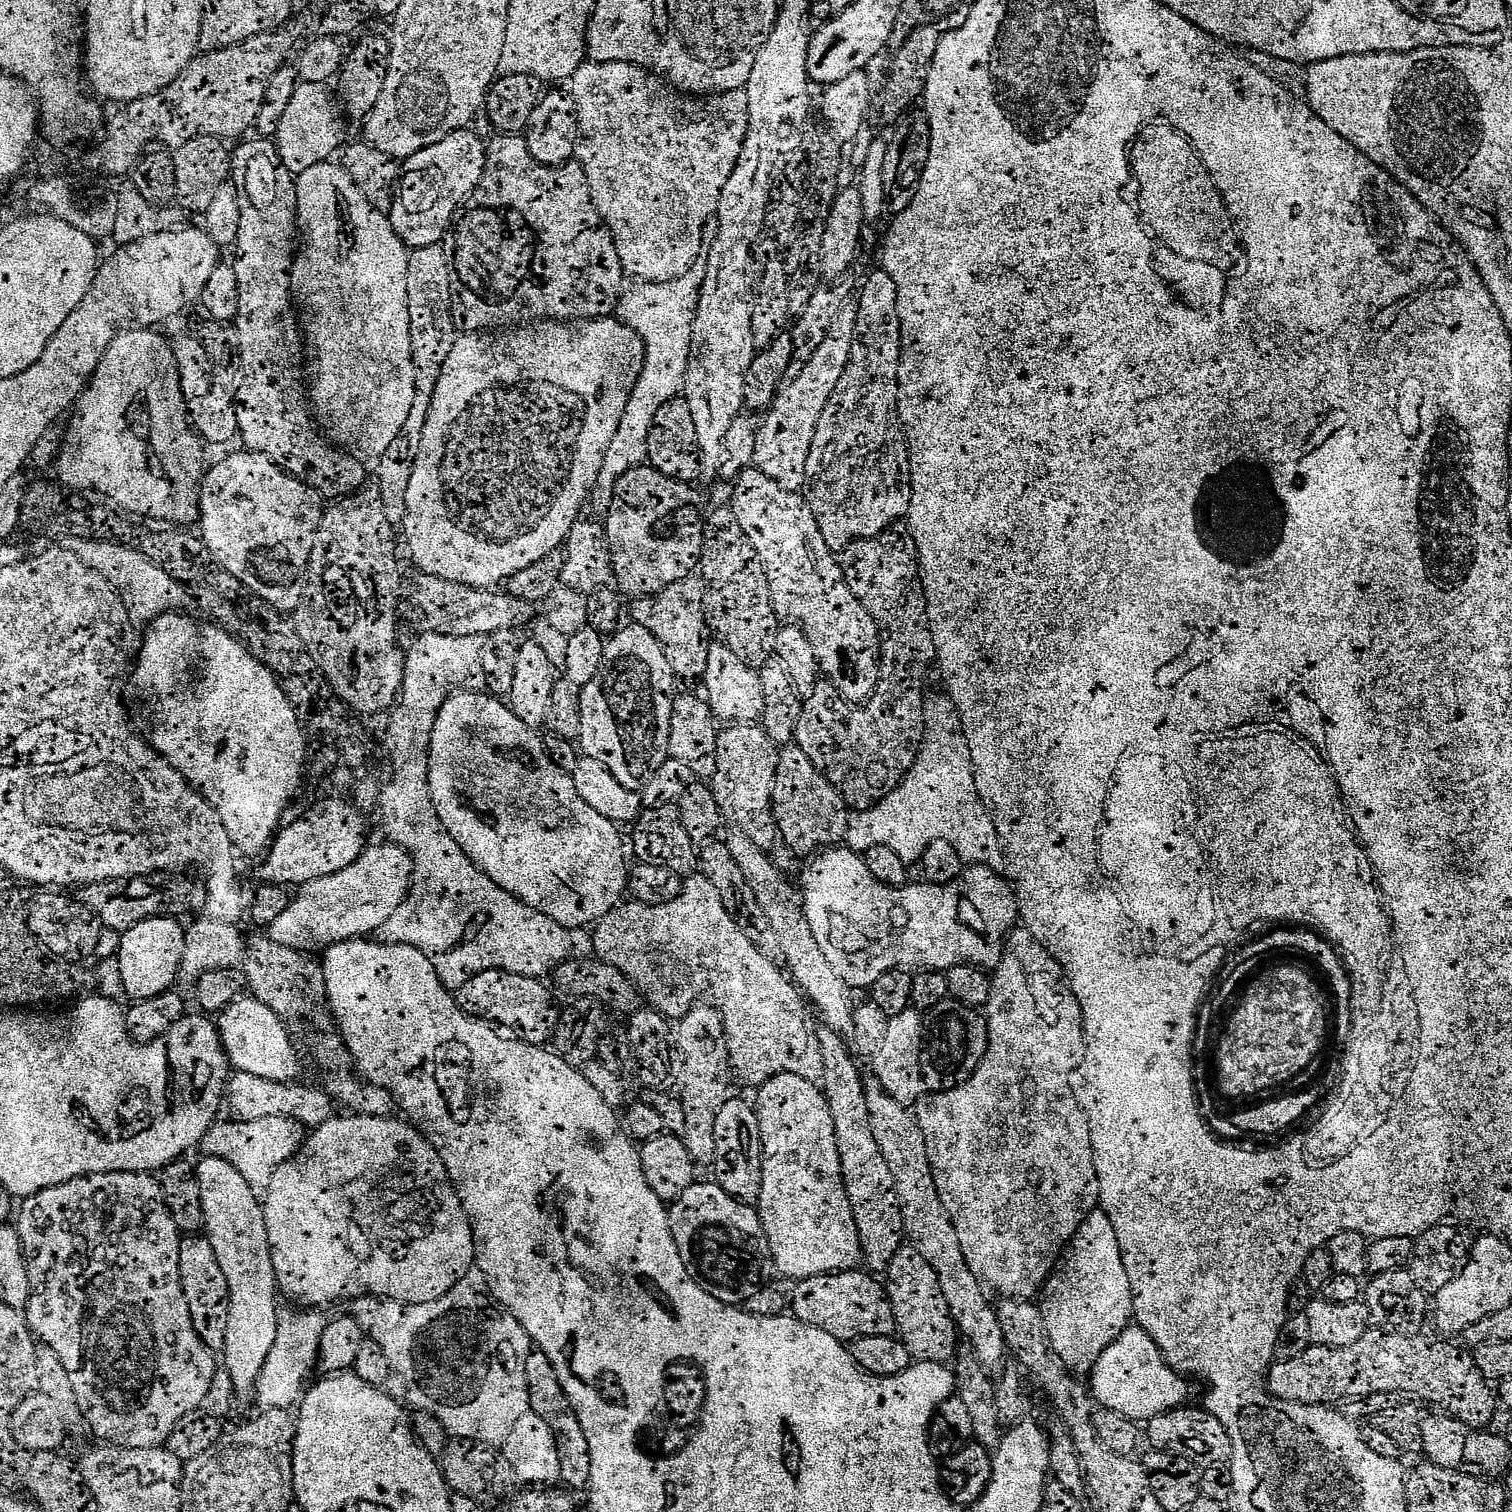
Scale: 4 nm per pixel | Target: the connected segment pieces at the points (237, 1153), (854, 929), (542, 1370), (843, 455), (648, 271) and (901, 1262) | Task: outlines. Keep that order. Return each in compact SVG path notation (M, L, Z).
M270 1116L262 1118L258 1122L242 1122L241 1120L229 1119L228 1124L217 1122L212 1129L204 1135L202 1145L205 1157L214 1157L230 1162L242 1178L253 1186L267 1177L278 1162L283 1162L296 1155L300 1151L300 1145L306 1139L305 1125L299 1124L297 1120L292 1120L288 1116Z
M836 846L825 852L828 852L825 856L817 855L817 860L804 872L802 899L810 930L814 930L814 938L822 954L826 954L826 959L834 970L924 969L947 974L960 965L971 965L983 970L999 968L1004 959L1006 941L1017 927L1015 924L1018 924L1020 906L1016 902L1013 885L995 870L988 869L984 864L977 864L965 867L961 875L949 884L909 882L903 888L891 888L878 882L874 874L870 874L868 861L861 853L853 852L847 846Z
M534 1350L526 1358L526 1386L530 1394L530 1411L538 1414L538 1418L542 1418L542 1422L546 1422L546 1426L550 1426L550 1430L554 1432L558 1446L558 1462L562 1462L560 1484L568 1490L587 1489L590 1485L590 1446L586 1442L586 1434L582 1434L582 1426L568 1401L568 1395L558 1382L558 1374L550 1358L546 1358L546 1354L538 1350Z
M883 270L876 273L864 284L864 290L860 296L860 304L856 308L856 340L850 350L850 362L842 374L842 382L838 382L836 393L830 398L826 410L822 410L822 418L818 418L818 426L814 434L814 442L808 459L808 479L806 481L806 499L808 505L814 510L814 518L818 518L818 525L822 527L822 538L826 538L826 546L837 554L843 553L854 542L869 540L875 536L882 536L893 526L905 519L910 510L912 501L912 475L910 474L910 462L908 461L908 441L904 439L904 430L900 417L896 410L896 398L900 395L900 383L898 382L898 366L900 365L900 315L896 309L898 302L898 290L894 286L894 278Z
M585 62L576 69L570 78L571 84L570 95L576 105L576 123L580 125L578 163L584 167L584 173L592 191L592 201L604 227L612 235L624 271L631 279L633 276L633 281L636 282L671 285L672 280L682 279L695 266L696 259L698 261L701 259L702 253L705 251L704 227L713 223L718 210L719 199L722 197L723 187L730 179L731 171L734 170L735 163L738 162L742 144L746 139L749 103L745 89L739 88L733 92L697 98L692 94L681 94L673 90L659 76L654 76L645 68L639 68L630 62L606 62L605 64Z
M910 1244L903 1245L886 1270L886 1291L892 1306L898 1338L917 1363L947 1363L958 1346L958 1335L936 1272Z

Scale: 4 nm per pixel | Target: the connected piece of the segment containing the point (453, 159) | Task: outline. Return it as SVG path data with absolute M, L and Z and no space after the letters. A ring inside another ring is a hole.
M465 130L450 134L442 142L438 142L434 146L426 146L426 150L418 150L418 154L409 156L407 160L403 161L404 177L401 180L399 177L390 209L390 223L397 238L409 249L440 244L443 236L449 235L448 227L451 226L456 211L459 208L461 211L462 205L476 191L480 179L484 177L487 157L485 141L483 139L480 141L472 130Z

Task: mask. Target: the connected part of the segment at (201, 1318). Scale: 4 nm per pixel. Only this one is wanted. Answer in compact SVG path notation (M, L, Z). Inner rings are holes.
M185 1235L180 1242L180 1285L186 1298L186 1306L190 1310L190 1318L194 1322L194 1330L198 1338L211 1352L223 1353L226 1342L226 1322L230 1314L230 1290L226 1286L226 1274L222 1274L222 1266L218 1266L218 1258L214 1255L214 1246L210 1246L207 1235Z

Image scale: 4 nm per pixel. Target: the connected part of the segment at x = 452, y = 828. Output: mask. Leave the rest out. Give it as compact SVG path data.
M492 702L489 708L480 708L477 712L451 712L445 710L436 718L436 725L432 731L432 741L428 751L428 777L430 786L426 790L427 795L434 798L434 806L438 810L438 818L442 826L462 846L462 850L499 887L506 889L507 892L515 896L522 903L530 905L536 912L548 915L561 925L576 929L587 929L589 926L599 924L606 914L610 914L616 908L619 908L626 896L628 887L629 861L624 861L624 852L626 856L626 840L620 837L621 829L612 820L602 818L594 806L586 806L582 794L578 794L578 786L574 786L571 772L562 770L552 761L552 755L545 748L541 733L534 728L528 728L526 722L522 722L512 713L511 707L504 702Z

